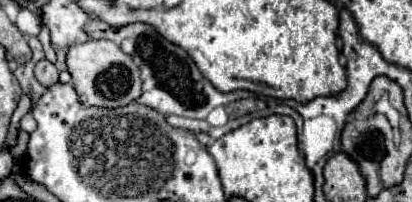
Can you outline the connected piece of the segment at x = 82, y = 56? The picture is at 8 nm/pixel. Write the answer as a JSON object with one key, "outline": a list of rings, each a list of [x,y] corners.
{"outline":[[[98,39],[98,41],[86,41],[76,43],[66,53],[66,67],[72,75],[72,85],[78,93],[78,99],[82,105],[96,105],[96,107],[122,107],[130,101],[140,97],[140,71],[136,61],[122,53],[120,47],[112,41]]]}

